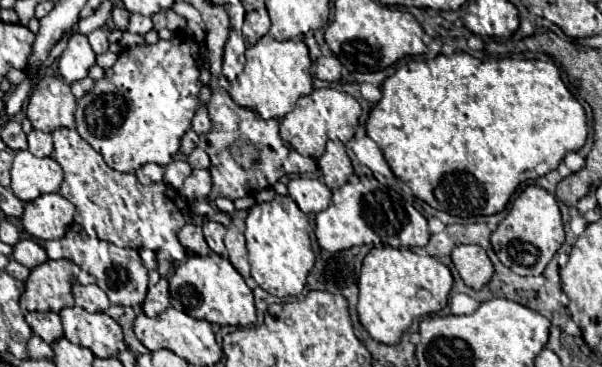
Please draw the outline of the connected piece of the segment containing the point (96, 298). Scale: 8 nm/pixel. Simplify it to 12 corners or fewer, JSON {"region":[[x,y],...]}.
{"region":[[74,283],[75,305],[88,312],[110,308],[106,292],[94,284]]}

